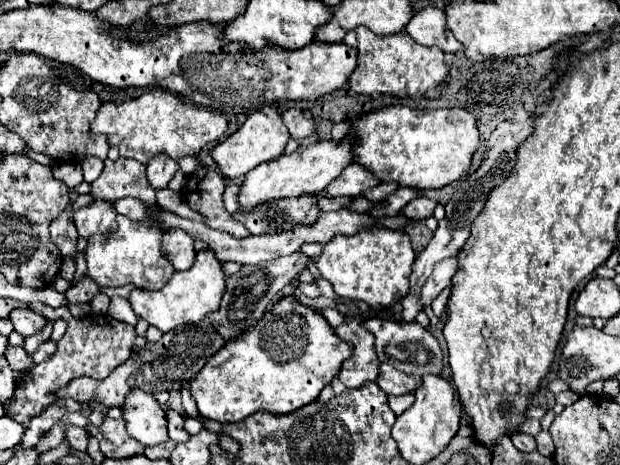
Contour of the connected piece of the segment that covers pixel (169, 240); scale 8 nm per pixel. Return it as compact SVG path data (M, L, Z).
M183 230L165 232L161 244L163 244L163 254L167 254L175 270L187 270L195 262L193 238L187 232Z

